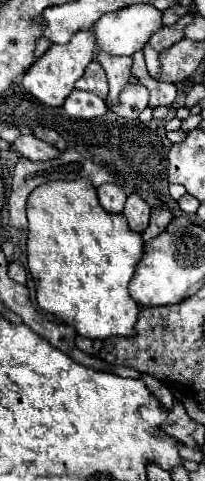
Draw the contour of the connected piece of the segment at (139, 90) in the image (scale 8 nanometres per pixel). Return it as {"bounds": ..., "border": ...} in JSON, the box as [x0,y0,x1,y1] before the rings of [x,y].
{"bounds":[115,84,149,118],"border":[[[127,84],[115,112],[125,118],[137,118],[137,114],[145,110],[147,104],[149,104],[149,90],[143,84]]]}

